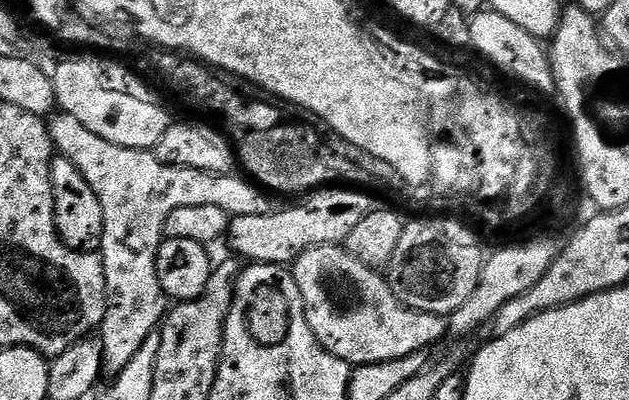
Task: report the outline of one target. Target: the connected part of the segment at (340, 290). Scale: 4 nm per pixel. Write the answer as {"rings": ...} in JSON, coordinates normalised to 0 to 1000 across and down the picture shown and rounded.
{"rings":[[[545,610],[514,613],[486,628],[467,655],[461,680],[474,708],[493,828],[499,828],[510,868],[561,918],[614,908],[620,898],[639,898],[653,883],[671,883],[685,875],[685,863],[696,860],[706,840],[714,840],[715,803],[711,790],[665,778],[641,763],[617,715],[612,685],[590,673],[582,658],[556,638]]]}

